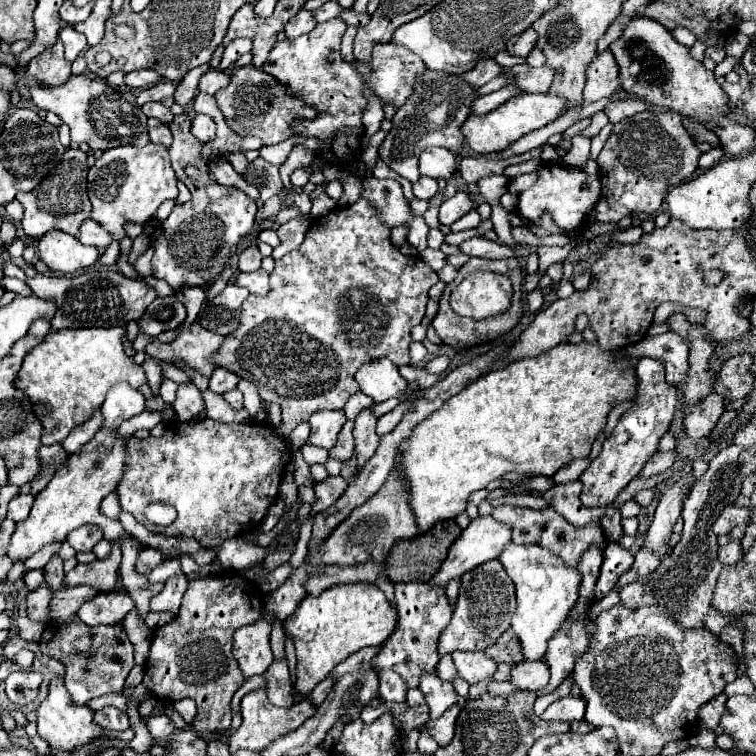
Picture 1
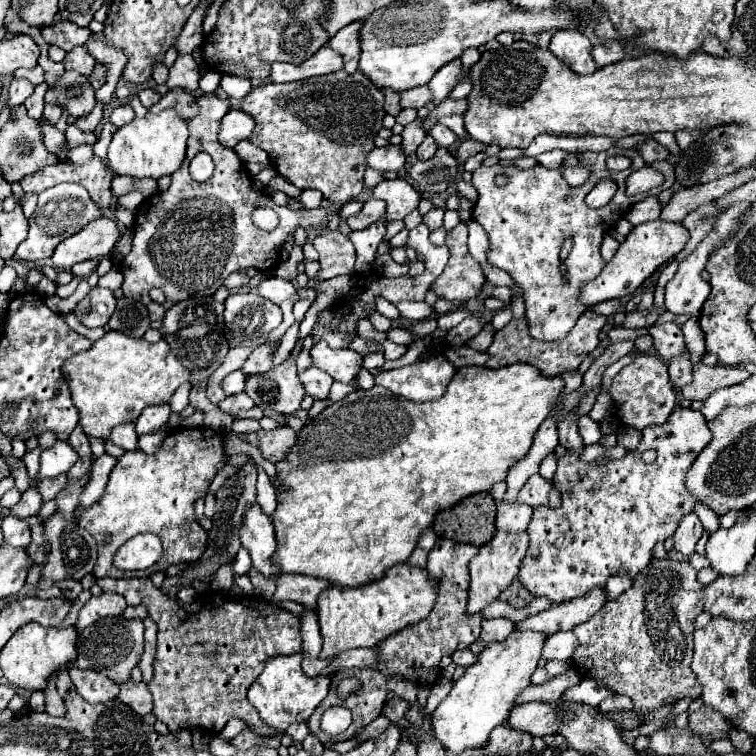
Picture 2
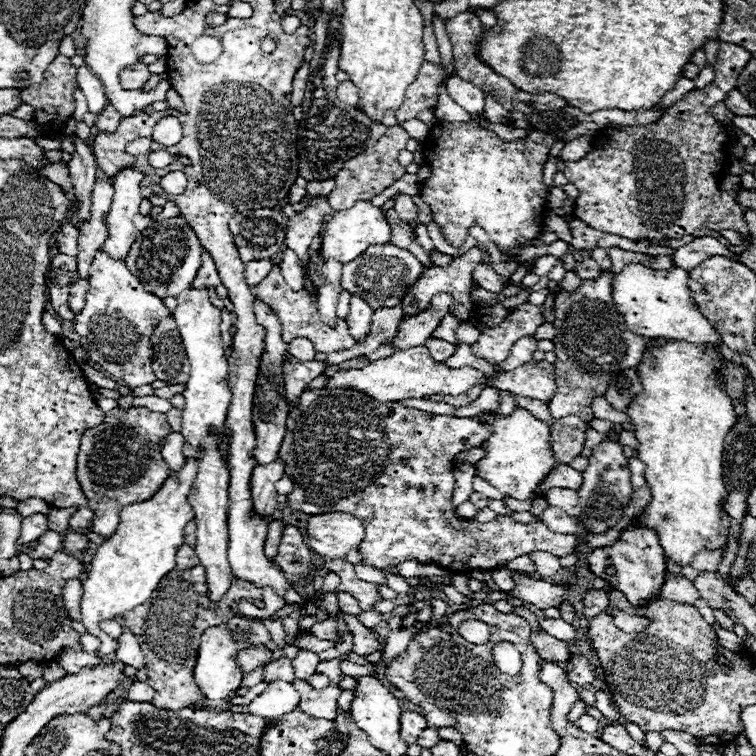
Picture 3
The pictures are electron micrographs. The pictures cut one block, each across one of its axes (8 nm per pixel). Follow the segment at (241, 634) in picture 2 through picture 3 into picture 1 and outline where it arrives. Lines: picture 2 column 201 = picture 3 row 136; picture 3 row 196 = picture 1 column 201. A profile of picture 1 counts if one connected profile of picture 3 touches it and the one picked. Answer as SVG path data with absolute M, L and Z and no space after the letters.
M236 570L190 580L176 620L154 630L150 636L150 654L144 664L142 684L156 698L196 700L198 716L192 720L192 730L212 734L212 738L228 734L232 724L230 700L244 684L242 670L232 656L232 634L242 626L254 624L260 614L262 594L258 584Z

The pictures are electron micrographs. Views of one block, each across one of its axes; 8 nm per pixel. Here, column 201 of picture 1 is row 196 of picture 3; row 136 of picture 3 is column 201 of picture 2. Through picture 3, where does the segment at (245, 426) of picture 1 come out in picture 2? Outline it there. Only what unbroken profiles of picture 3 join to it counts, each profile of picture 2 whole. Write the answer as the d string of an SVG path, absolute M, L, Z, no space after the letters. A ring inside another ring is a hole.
M186 428L186 432L174 432L162 442L158 454L154 456L136 450L118 458L118 464L110 474L106 494L102 494L102 500L90 506L80 518L80 526L86 528L100 546L92 574L96 578L150 576L172 564L198 560L202 550L206 550L206 530L196 520L194 502L206 496L210 482L226 460L228 454L224 450L224 434L212 428ZM140 532L154 532L162 538L164 554L170 554L172 558L160 558L144 572L118 570L112 564L114 554L130 536Z

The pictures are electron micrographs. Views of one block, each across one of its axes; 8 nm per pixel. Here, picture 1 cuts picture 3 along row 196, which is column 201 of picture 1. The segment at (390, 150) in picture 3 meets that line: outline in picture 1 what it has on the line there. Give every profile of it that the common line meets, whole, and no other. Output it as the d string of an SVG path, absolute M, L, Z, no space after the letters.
M198 322L190 324L188 330L184 330L172 344L162 344L160 340L150 340L146 346L148 356L156 356L162 360L184 360L188 362L196 372L210 376L216 368L210 364L210 356L222 346L222 336L202 328Z

